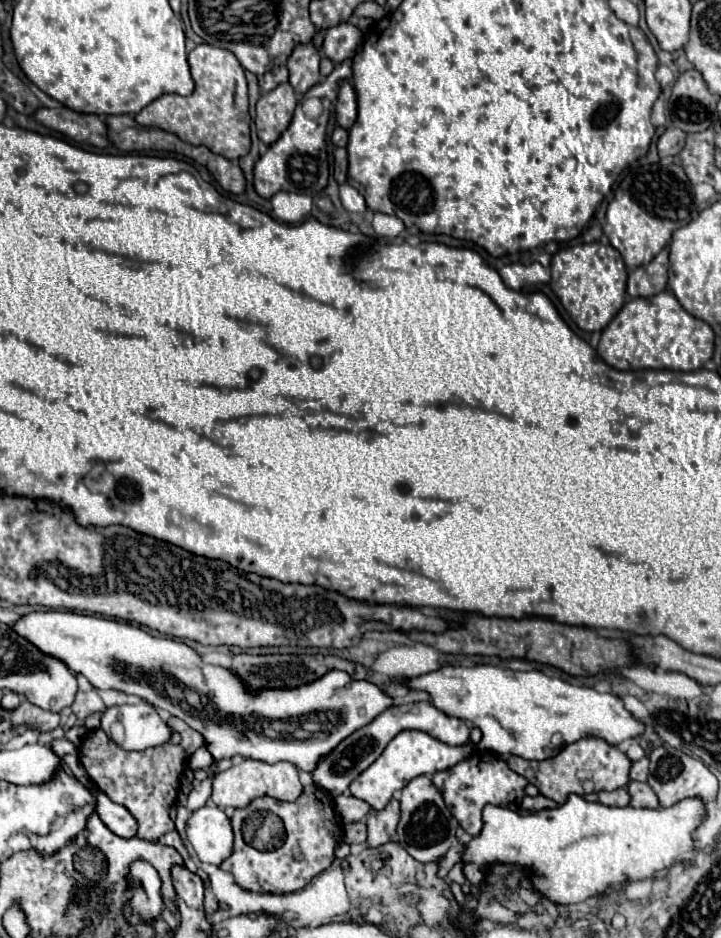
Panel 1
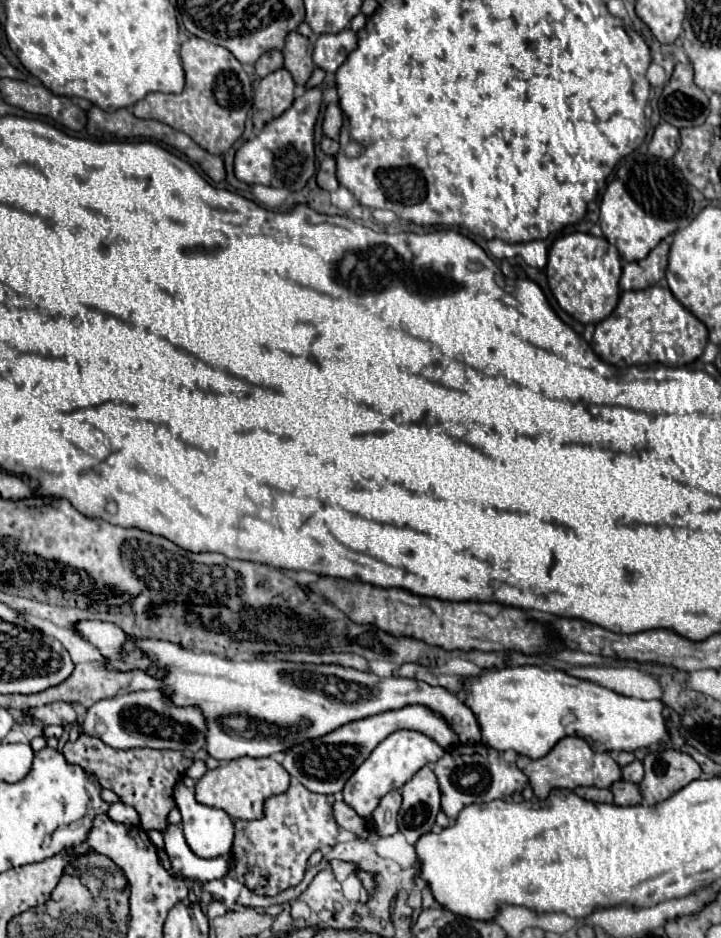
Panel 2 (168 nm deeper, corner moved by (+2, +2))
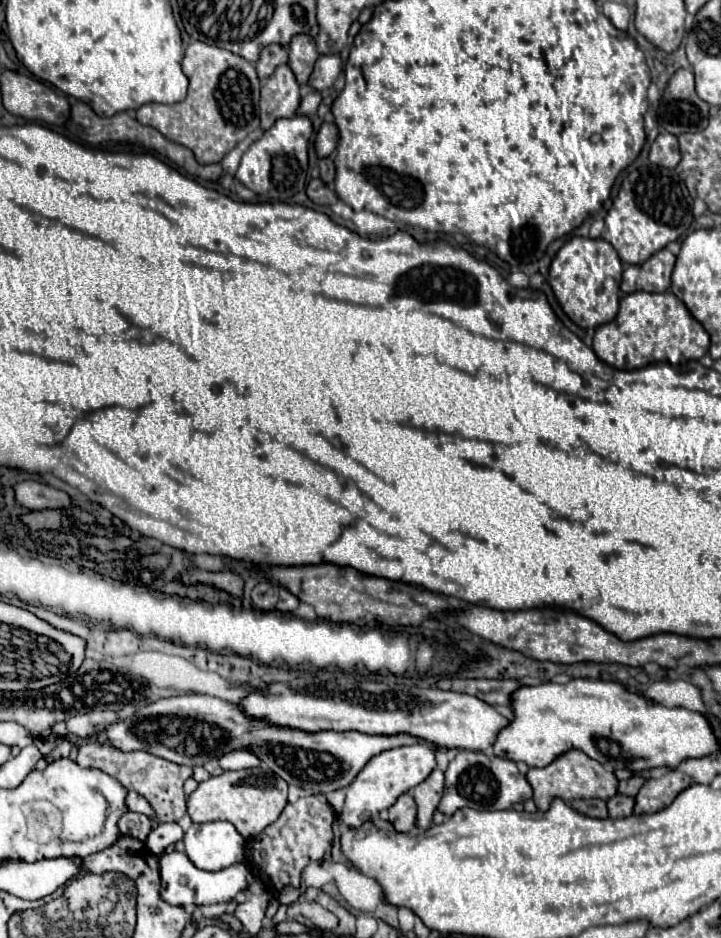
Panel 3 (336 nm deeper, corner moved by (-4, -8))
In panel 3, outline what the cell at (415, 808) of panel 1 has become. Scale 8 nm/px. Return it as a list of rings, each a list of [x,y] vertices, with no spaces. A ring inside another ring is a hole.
[[[435,769],[421,785],[411,789],[411,795],[417,803],[415,827],[419,827],[421,831],[427,831],[433,825],[433,813],[443,795],[443,773]]]

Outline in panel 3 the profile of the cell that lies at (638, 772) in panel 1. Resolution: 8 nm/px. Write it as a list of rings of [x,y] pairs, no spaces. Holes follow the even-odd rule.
[[[633,775],[633,777],[629,777],[629,779],[625,779],[625,781],[619,783],[619,793],[629,795],[629,797],[635,797],[639,793],[639,789],[641,789],[643,783],[645,783],[645,777]]]

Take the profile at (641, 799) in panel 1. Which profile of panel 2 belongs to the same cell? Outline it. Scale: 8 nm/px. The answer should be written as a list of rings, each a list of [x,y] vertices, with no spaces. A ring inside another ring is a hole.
[[[617,781],[611,785],[611,793],[613,793],[613,803],[615,805],[639,805],[641,803],[641,791],[639,785],[635,783],[625,783],[625,781]]]

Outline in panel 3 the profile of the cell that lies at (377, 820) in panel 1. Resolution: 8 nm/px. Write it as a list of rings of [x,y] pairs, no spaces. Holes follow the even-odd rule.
[[[401,795],[395,805],[389,807],[389,823],[399,831],[399,833],[409,833],[413,829],[413,821],[415,821],[415,801],[411,795]]]

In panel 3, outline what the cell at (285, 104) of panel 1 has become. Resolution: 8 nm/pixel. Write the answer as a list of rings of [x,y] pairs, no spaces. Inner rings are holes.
[[[279,65],[261,87],[261,129],[269,129],[281,117],[293,117],[299,101],[301,93],[295,75],[287,65]]]

